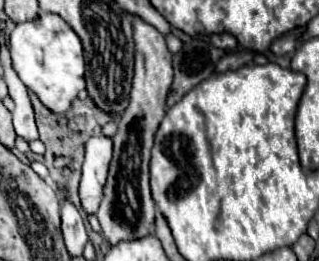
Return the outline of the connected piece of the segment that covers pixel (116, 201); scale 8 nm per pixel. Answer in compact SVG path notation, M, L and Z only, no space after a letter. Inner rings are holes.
M129 16L129 18L133 24L133 40L135 40L133 90L129 106L119 120L117 134L113 136L113 160L105 184L105 200L101 202L101 208L97 212L103 236L107 236L109 244L151 234L157 206L149 188L149 160L151 160L151 148L155 144L155 134L167 110L165 102L173 82L171 52L167 50L165 36L139 16Z

